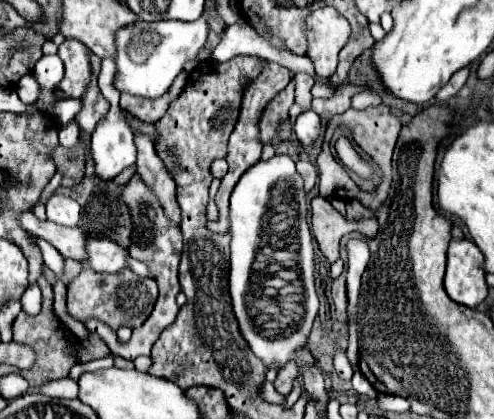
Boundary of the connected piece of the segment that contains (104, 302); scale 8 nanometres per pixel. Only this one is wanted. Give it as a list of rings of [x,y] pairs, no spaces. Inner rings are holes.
[[[84,268],[80,276],[68,284],[66,308],[68,314],[78,322],[94,318],[104,322],[112,330],[118,330],[120,326],[140,328],[140,324],[144,324],[144,320],[150,316],[156,298],[158,298],[156,282],[152,278],[140,278],[128,268],[114,274],[100,274]]]

